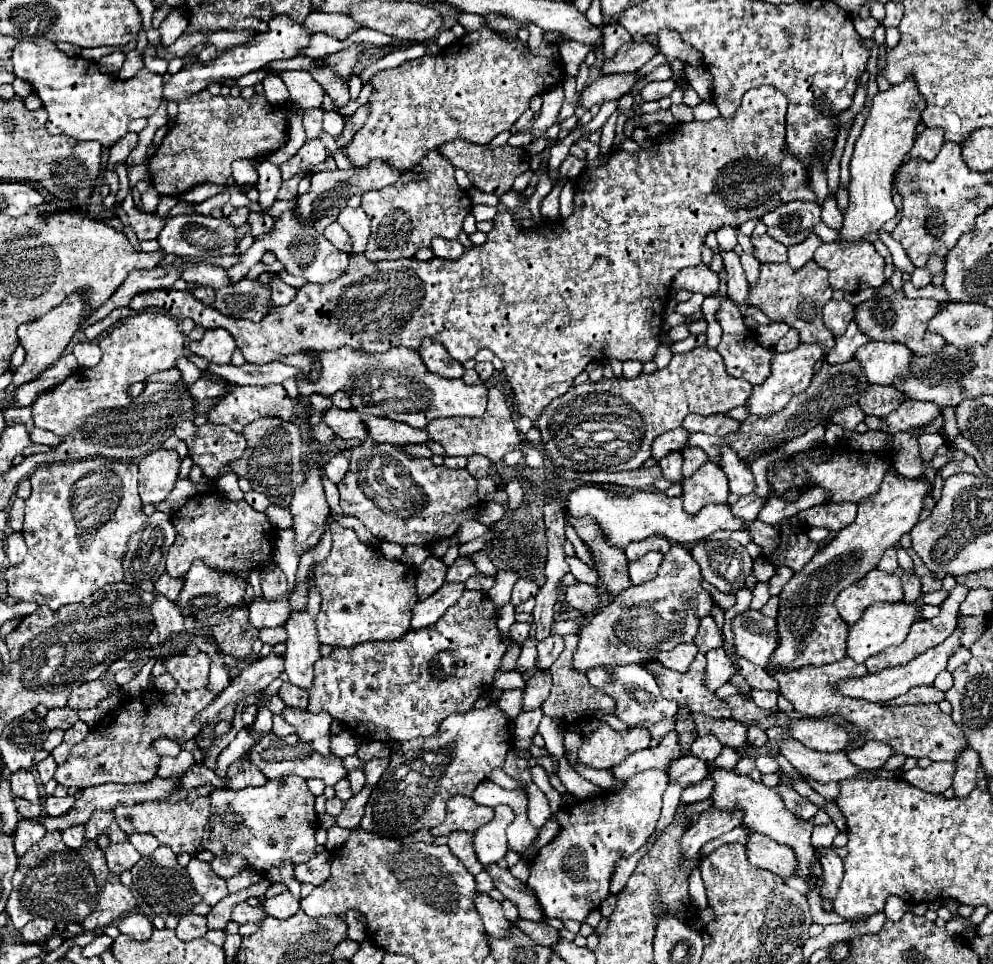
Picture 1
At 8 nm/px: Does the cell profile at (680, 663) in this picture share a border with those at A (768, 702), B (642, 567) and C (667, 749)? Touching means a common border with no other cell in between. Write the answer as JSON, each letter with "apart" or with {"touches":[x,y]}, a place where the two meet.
{"A":"apart","B":"apart","C":"apart"}

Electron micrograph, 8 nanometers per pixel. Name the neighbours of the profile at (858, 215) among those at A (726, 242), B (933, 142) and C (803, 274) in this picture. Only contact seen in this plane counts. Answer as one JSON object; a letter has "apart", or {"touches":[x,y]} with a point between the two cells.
{"A":"apart","B":{"touches":[911,147]},"C":"apart"}

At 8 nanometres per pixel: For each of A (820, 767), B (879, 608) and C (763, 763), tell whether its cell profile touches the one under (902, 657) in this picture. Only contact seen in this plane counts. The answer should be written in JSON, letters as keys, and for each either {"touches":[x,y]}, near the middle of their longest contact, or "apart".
{"A":"apart","B":{"touches":[892,646]},"C":"apart"}

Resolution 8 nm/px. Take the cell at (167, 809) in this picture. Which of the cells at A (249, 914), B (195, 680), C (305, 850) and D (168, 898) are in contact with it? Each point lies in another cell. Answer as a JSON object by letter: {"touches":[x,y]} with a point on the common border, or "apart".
{"A":"apart","B":"apart","C":{"touches":[208,820]},"D":{"touches":[168,847]}}

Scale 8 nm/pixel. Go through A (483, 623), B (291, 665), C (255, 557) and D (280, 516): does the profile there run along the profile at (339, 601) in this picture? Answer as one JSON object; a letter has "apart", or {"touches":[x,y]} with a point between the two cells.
{"A":{"touches":[372,641]},"B":{"touches":[318,612]},"C":"apart","D":"apart"}

